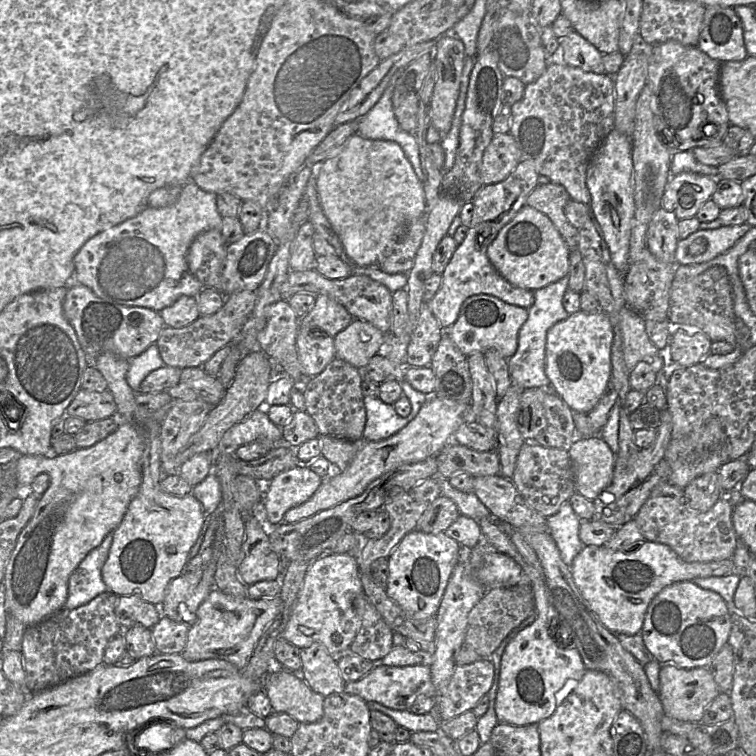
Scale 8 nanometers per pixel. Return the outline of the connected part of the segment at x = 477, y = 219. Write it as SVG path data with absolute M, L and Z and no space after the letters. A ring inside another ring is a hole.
M520 161L514 171L499 183L484 185L472 199L474 214L467 236L458 245L442 275L442 282L428 305L444 331L458 319L463 302L473 295L488 294L502 301L529 309L534 303L534 291L508 282L491 264L487 249L500 230L526 205L529 194L539 185L539 173L531 161Z

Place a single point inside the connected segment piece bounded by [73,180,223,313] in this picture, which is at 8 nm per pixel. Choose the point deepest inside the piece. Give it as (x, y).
(141, 262)

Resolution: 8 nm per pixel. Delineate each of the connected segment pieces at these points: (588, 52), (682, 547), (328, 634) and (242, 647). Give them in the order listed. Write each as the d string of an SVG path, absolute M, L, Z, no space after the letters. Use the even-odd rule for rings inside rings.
M576 31L559 39L559 43L559 56L555 57L554 61L561 61L586 72L606 74L602 62L603 54Z
M661 481L634 518L645 540L668 545L686 562L705 563L732 559L738 543L732 512L725 493L709 511L701 513L689 508L683 489L670 481Z
M326 553L318 557L309 565L281 638L300 649L320 642L335 657L348 652L361 627L353 601L363 592L358 561L353 553Z
M215 588L200 605L197 619L189 628L186 647L180 654L189 661L226 660L242 671L281 607L280 596L253 600L249 597L234 597Z

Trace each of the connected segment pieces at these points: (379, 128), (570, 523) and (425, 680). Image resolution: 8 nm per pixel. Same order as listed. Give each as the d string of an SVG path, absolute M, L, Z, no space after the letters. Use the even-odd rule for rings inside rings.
M396 73L375 106L358 120L357 133L371 140L385 140L397 143L410 161L417 177L425 181L425 173L420 160L420 146L414 135L401 128L395 116L392 96L398 80Z
M569 500L556 514L547 518L548 532L557 544L563 562L569 567L584 546L579 537L581 522Z
M377 663L361 679L346 683L344 692L358 695L366 702L375 701L395 710L408 710L418 696L433 695L431 669L429 664L387 666Z

